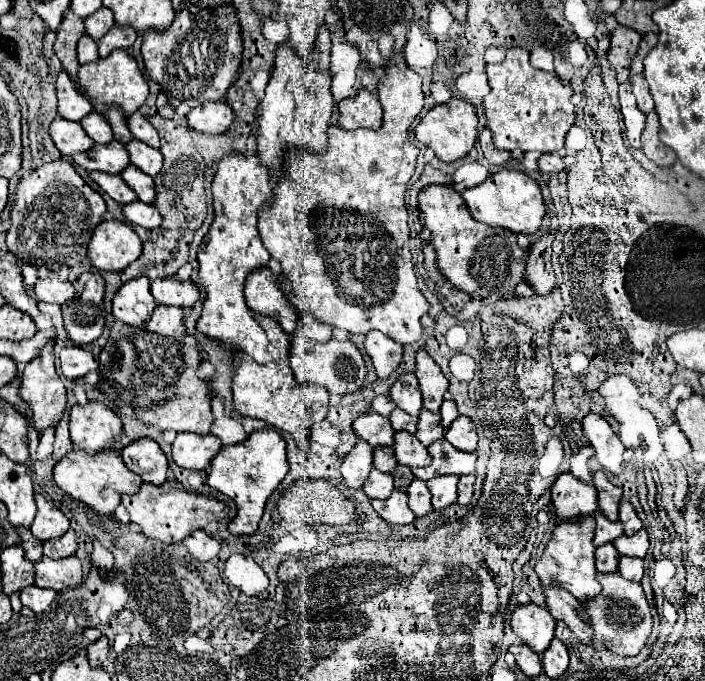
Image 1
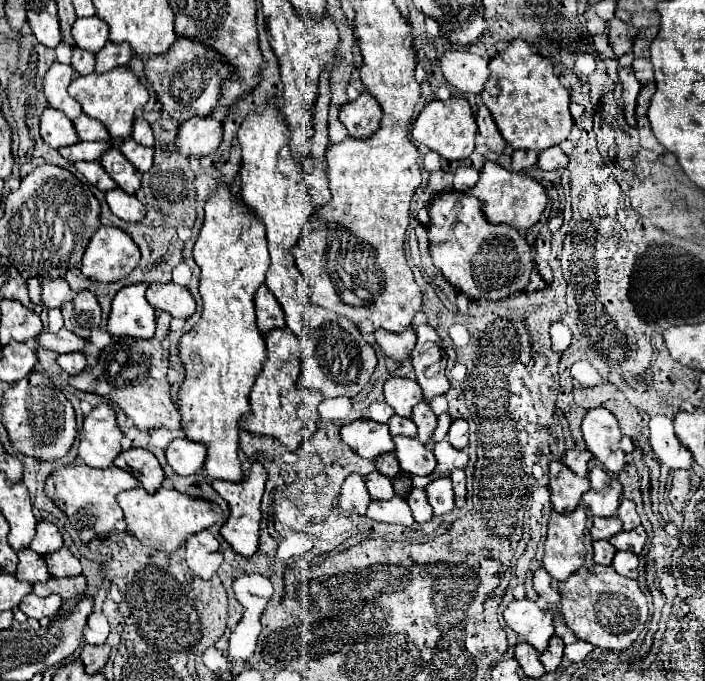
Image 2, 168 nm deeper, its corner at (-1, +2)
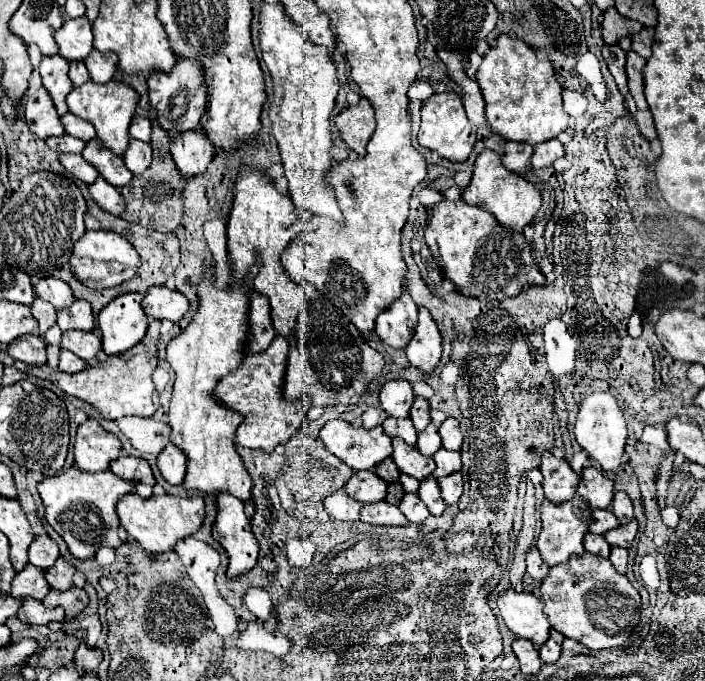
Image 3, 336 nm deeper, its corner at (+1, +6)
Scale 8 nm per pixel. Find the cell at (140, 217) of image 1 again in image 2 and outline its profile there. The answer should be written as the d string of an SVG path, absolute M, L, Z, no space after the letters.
M120 189L106 191L106 203L110 211L124 221L140 221L144 217L144 205Z

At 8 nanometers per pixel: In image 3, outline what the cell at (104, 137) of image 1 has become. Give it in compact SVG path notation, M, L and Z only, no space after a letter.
M66 113L62 115L62 125L66 129L68 135L76 137L76 139L82 139L82 141L90 141L96 137L96 131L94 127L90 127L90 123L86 123L84 119L78 119L76 115L72 113Z

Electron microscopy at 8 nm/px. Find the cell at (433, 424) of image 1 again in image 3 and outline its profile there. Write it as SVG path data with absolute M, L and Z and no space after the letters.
M422 397L414 399L414 405L410 409L410 419L414 421L416 431L424 431L424 427L430 423L430 413L428 413L428 401Z

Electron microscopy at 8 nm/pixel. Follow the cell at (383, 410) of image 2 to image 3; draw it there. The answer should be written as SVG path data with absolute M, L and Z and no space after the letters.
M368 407L364 413L362 413L362 427L366 429L372 429L376 425L382 425L382 421L386 419L386 411L382 411L382 407Z

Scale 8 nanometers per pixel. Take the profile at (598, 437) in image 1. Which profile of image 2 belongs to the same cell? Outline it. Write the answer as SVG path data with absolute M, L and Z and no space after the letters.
M596 407L590 409L582 421L582 437L586 443L586 449L610 471L618 473L624 467L624 453L616 449L616 445L622 439L620 425L616 417L604 409Z

